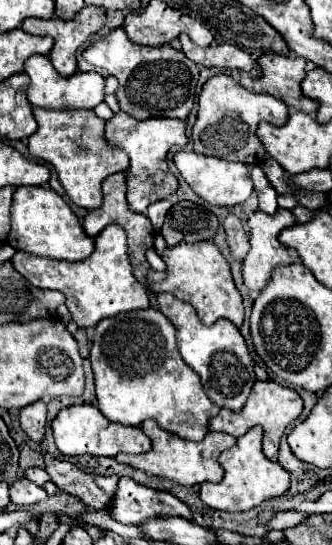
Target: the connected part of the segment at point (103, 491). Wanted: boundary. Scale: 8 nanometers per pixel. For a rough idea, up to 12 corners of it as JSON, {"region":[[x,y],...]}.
{"region":[[43,454],[51,482],[93,510],[107,508],[119,476],[91,476]]}

